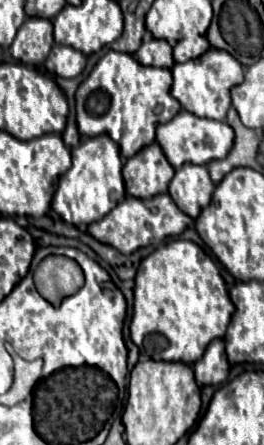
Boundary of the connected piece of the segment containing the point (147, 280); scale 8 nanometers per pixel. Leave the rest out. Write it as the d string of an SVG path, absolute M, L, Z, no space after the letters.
M173 239L145 257L135 277L135 303L129 333L133 343L155 361L193 365L213 339L223 339L235 311L213 259L193 241Z

